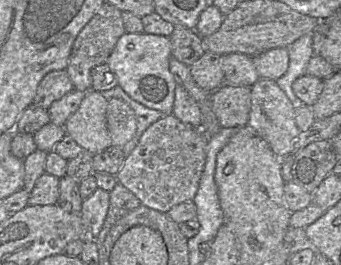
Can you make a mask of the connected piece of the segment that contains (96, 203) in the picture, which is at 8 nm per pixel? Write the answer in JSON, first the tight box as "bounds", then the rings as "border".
{"bounds":[80,188,109,242],"border":[[[99,188],[83,200],[80,216],[85,227],[85,238],[95,239],[97,242],[108,206],[109,192]]]}

